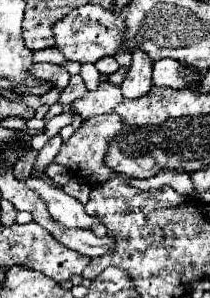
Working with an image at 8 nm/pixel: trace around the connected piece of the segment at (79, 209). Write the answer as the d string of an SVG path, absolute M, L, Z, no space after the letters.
M31 175L25 181L25 185L43 197L43 201L49 207L49 213L51 213L53 221L57 221L61 227L67 227L67 229L71 229L71 227L75 227L75 229L91 229L93 223L99 223L99 219L85 213L83 205L77 199L69 197L59 187L51 187L43 177Z

